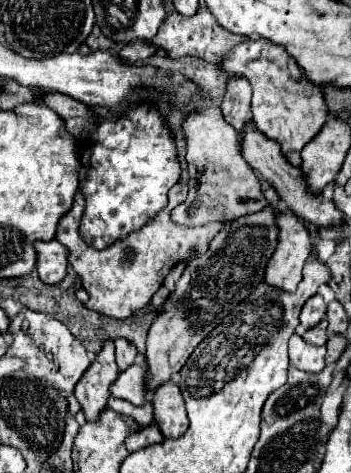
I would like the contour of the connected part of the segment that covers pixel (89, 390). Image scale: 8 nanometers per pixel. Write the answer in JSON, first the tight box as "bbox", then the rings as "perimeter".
{"bbox":[74,340,120,422],"perimeter":[[[108,340],[74,388],[74,396],[80,402],[80,408],[88,422],[96,422],[108,406],[110,386],[114,384],[118,374],[120,370],[114,358],[114,342]]]}

